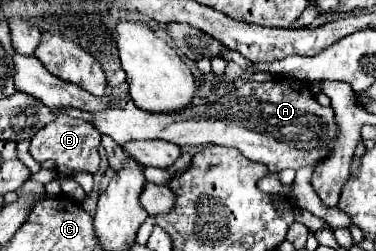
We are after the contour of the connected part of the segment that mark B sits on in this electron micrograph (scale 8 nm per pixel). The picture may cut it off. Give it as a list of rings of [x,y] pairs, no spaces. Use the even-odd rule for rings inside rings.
[[[65,114],[57,116],[53,122],[49,122],[47,126],[43,126],[33,138],[31,138],[31,146],[29,152],[37,162],[45,162],[45,160],[53,160],[57,172],[67,172],[67,174],[75,174],[81,170],[87,170],[91,174],[95,174],[99,170],[99,144],[101,144],[101,134],[97,132],[97,128],[93,128],[89,122],[79,120],[79,118],[69,118]]]

